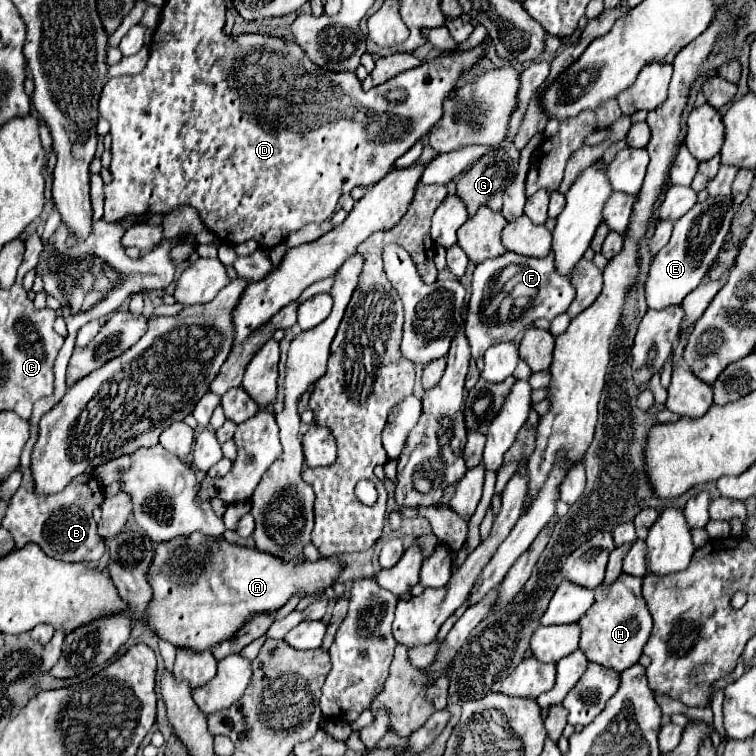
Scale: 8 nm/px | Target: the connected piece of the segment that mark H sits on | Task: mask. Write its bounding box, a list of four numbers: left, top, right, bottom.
[579,574,651,672]

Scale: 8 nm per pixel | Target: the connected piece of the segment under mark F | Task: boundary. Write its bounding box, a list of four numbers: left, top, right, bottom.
[465,252,573,358]

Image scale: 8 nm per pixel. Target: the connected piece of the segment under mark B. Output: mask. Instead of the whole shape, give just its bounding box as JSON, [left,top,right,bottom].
[1,468,105,562]

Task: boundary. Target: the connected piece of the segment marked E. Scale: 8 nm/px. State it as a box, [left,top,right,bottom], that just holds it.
[645,196,737,310]

